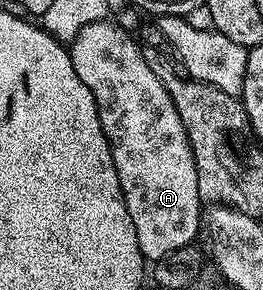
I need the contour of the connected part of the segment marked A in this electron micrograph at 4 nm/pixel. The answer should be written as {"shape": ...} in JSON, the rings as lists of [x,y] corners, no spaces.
{"shape":[[[111,22],[85,25],[69,50],[77,77],[93,93],[101,129],[109,141],[121,181],[125,209],[129,209],[133,229],[137,229],[137,245],[141,245],[144,260],[154,261],[173,253],[173,249],[181,249],[181,245],[196,242],[195,234],[201,231],[197,165],[169,89],[149,69],[136,36]]]}

